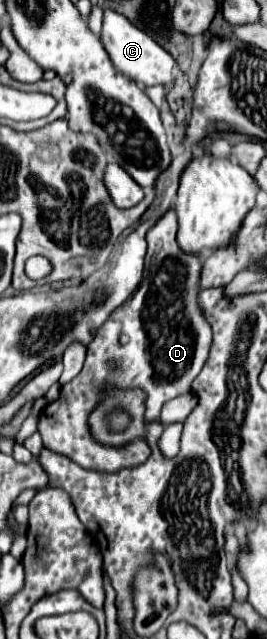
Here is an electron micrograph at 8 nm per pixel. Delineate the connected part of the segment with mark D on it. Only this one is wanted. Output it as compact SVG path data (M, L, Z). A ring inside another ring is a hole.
M168 211L156 227L152 227L146 235L148 239L148 253L146 253L146 273L140 283L140 287L118 307L110 313L110 317L104 321L104 325L96 331L92 343L88 345L88 355L82 371L66 385L60 387L60 395L56 401L48 403L38 417L38 433L42 435L44 447L48 451L56 451L58 455L64 455L78 463L84 469L92 471L102 471L102 473L116 473L120 469L130 469L142 465L150 457L150 447L144 437L138 437L122 447L110 447L102 445L100 441L94 439L90 427L88 427L88 417L90 413L102 403L102 391L106 389L140 389L146 393L146 411L144 411L144 421L160 421L160 411L162 405L182 393L190 391L192 381L196 375L202 371L208 351L212 345L212 329L204 317L204 311L198 303L200 295L200 269L202 261L198 255L184 253L176 241L176 231L178 231L178 219L176 211ZM114 361L118 367L110 369L108 363Z

